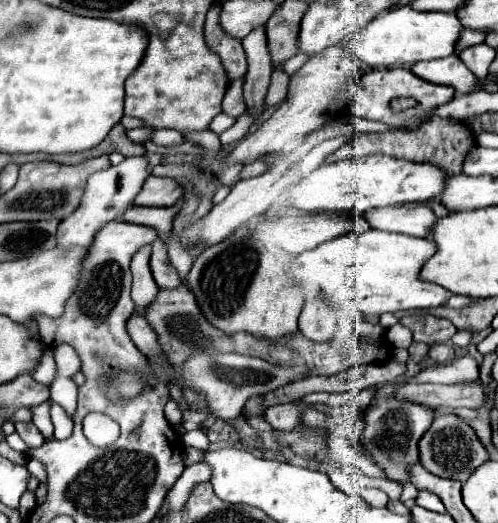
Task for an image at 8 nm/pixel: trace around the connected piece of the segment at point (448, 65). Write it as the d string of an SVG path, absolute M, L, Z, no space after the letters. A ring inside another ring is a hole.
M446 57L446 59L430 59L430 61L422 61L416 63L412 67L414 75L430 81L430 83L438 83L438 85L446 85L446 87L454 87L458 95L466 95L472 91L472 87L476 87L478 79L476 75L472 75L466 65L460 61L460 57Z

